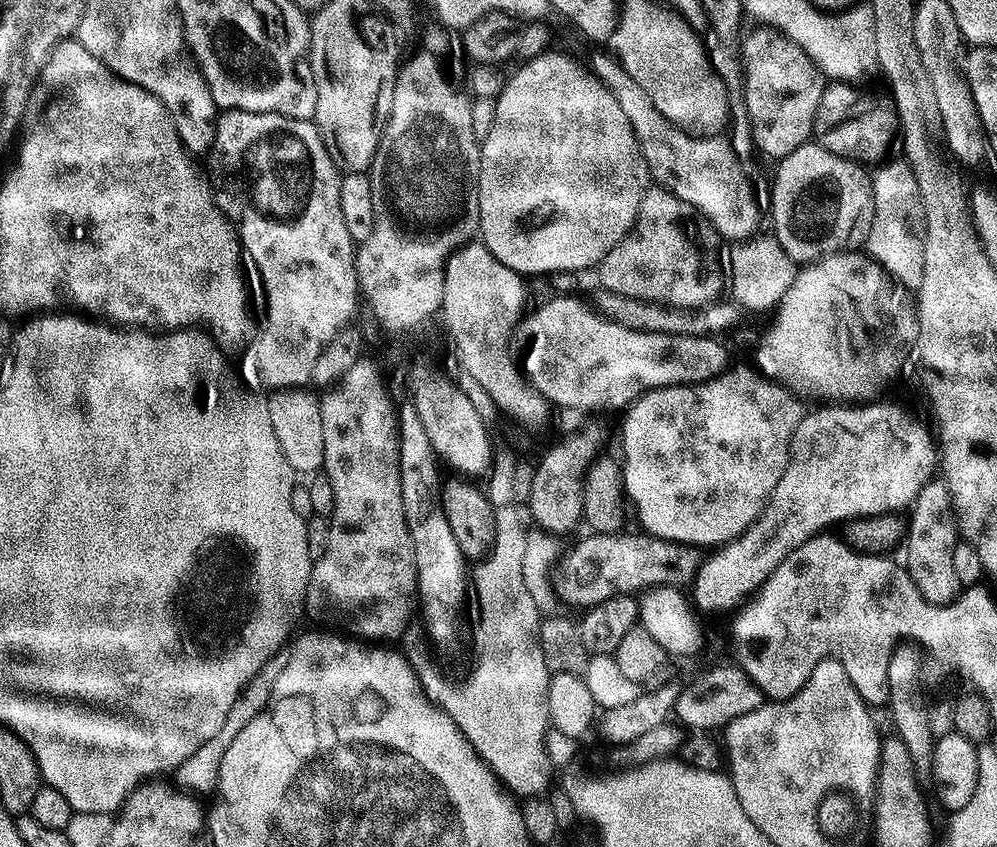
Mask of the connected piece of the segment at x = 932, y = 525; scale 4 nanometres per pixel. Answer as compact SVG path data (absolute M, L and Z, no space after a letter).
M933 478L922 486L916 501L910 506L912 517L908 520L908 560L906 567L917 592L933 604L950 604L962 591L958 573L954 571L954 546L958 543L958 525L952 506L952 494L943 479Z

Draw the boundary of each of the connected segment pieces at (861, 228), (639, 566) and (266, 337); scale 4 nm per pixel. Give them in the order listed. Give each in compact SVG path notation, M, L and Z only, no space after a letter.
M809 142L798 146L798 150L794 150L790 154L786 154L778 163L776 167L776 177L772 180L772 228L774 239L780 244L782 250L787 254L789 259L800 266L807 266L817 260L823 260L827 256L835 256L841 252L851 252L859 249L861 245L867 241L868 236L872 232L872 223L874 222L874 214L876 207L874 206L874 194L872 193L872 178L867 168L863 163L855 160L848 160L844 156L838 154L830 154L830 150L826 150L822 145Z
M588 534L585 540L580 540L564 557L561 555L559 559L555 561L554 567L550 572L550 581L552 583L552 591L555 593L557 601L561 605L569 604L572 608L580 608L579 610L587 610L598 606L602 602L606 602L614 598L615 596L630 596L633 594L643 594L652 588L675 588L677 586L691 585L692 581L696 578L696 570L698 567L697 551L687 545L671 544L668 540L659 540L656 536L650 536L647 534L639 534L640 536L616 536L617 534Z
M224 110L216 117L216 138L210 149L212 156L212 176L210 183L214 189L216 205L223 210L228 221L236 227L236 233L240 235L241 249L246 253L247 259L256 267L260 275L260 284L264 287L264 304L268 307L268 317L264 320L264 329L253 335L247 348L243 349L239 357L240 368L238 376L253 392L261 394L273 394L285 390L300 390L312 384L314 366L318 366L318 360L330 345L335 342L336 336L349 327L352 315L356 312L356 295L361 295L362 289L356 274L356 252L354 241L350 238L350 230L346 230L346 218L342 218L342 202L340 201L341 169L336 167L332 156L326 150L322 142L319 130L312 120L291 120L285 116L279 116L276 112L234 112Z

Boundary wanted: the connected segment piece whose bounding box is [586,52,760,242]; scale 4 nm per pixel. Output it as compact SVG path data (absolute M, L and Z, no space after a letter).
M596 52L589 60L586 60L587 67L614 94L614 99L618 101L618 107L626 113L626 119L634 130L634 134L640 143L642 154L646 158L648 175L657 185L663 186L669 192L674 193L682 202L686 202L697 212L708 219L708 223L716 229L721 237L729 236L729 241L737 242L747 240L756 231L755 228L760 224L760 208L756 205L756 200L752 197L752 188L748 185L748 180L744 177L745 168L740 159L734 154L731 143L727 139L719 137L703 138L701 136L690 136L683 128L677 128L675 124L664 117L650 102L650 94L630 78L630 74L620 63L615 55L607 56L604 52Z

